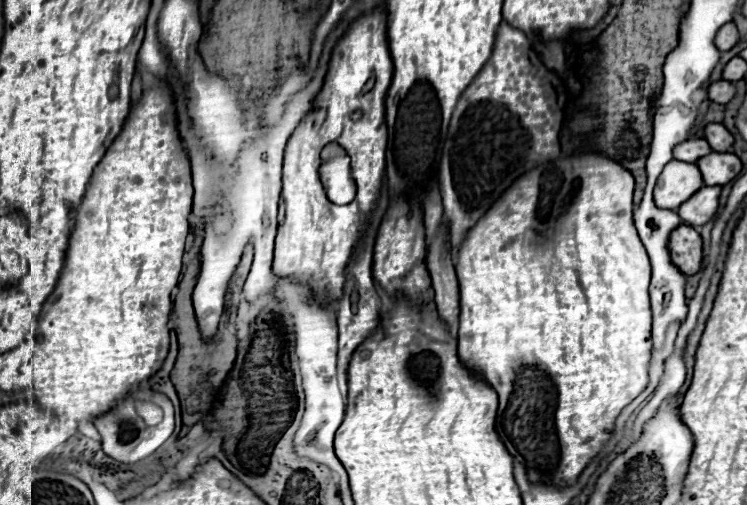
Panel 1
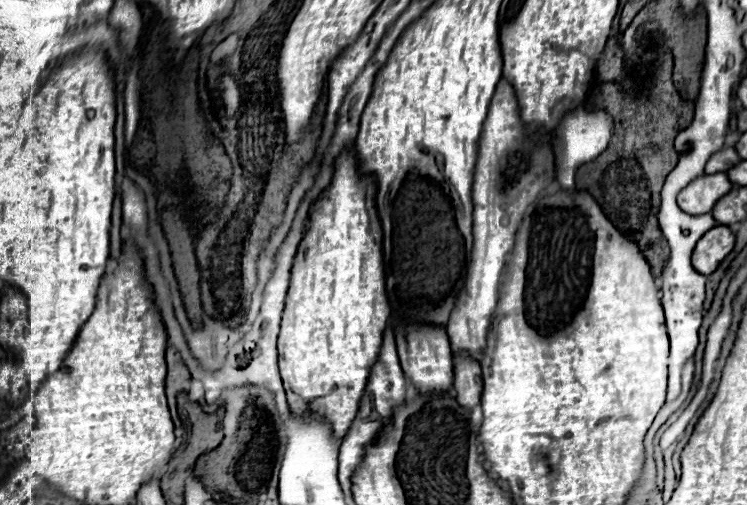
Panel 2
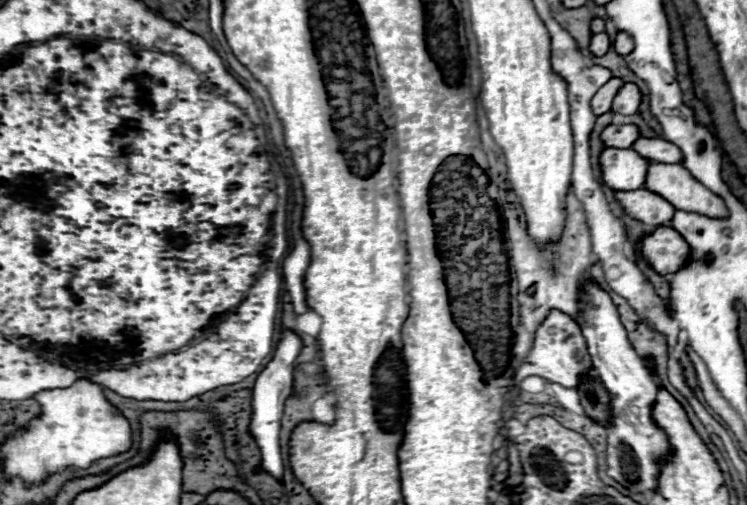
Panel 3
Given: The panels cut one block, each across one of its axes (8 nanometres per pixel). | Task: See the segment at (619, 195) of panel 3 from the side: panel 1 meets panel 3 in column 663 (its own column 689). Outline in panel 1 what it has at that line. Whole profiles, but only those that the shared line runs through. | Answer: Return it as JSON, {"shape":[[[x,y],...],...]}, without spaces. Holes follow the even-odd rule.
{"shape":[[[704,186],[694,196],[690,196],[676,212],[688,226],[702,226],[706,224],[718,210],[718,186]]]}

